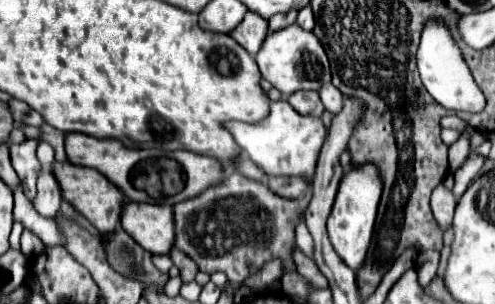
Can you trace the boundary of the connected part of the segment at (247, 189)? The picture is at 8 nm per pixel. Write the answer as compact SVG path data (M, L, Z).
M230 173L224 185L206 189L196 199L174 205L176 241L174 247L194 259L204 273L224 271L226 277L240 285L248 275L256 273L270 259L284 259L284 271L292 271L294 225L298 215L310 203L310 193L304 199L278 199L260 181L252 181L240 173Z

